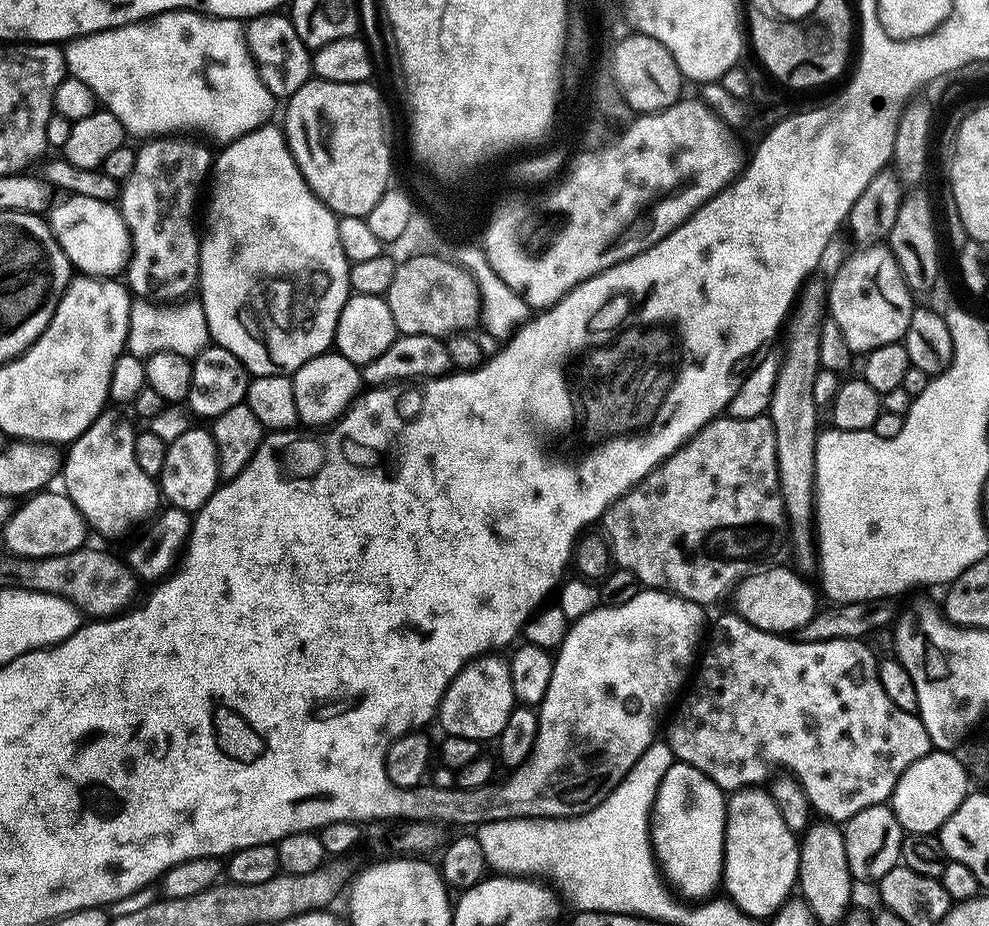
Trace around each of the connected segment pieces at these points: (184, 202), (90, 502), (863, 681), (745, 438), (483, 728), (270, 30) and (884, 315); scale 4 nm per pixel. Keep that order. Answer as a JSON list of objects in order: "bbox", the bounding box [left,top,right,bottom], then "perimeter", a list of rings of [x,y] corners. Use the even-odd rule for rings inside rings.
[{"bbox":[118,134,214,306],"perimeter":[[[161,134],[155,138],[148,138],[143,141],[144,145],[139,145],[139,147],[136,148],[136,157],[134,158],[134,166],[130,170],[130,174],[122,181],[122,183],[119,185],[118,188],[118,207],[120,209],[120,217],[124,219],[124,225],[128,228],[128,238],[130,241],[130,255],[128,257],[128,263],[126,265],[126,277],[128,276],[128,280],[126,279],[127,287],[130,289],[131,295],[133,297],[139,298],[141,301],[144,302],[155,302],[157,305],[164,306],[167,305],[169,302],[180,302],[183,301],[185,298],[191,297],[188,296],[197,291],[198,288],[198,281],[200,278],[200,238],[201,233],[198,231],[198,224],[196,228],[196,203],[200,200],[200,183],[207,181],[209,179],[210,173],[214,167],[214,152],[211,152],[210,149],[207,148],[206,145],[203,144],[200,140],[191,140],[191,135],[188,134]]]},{"bbox":[62,410,162,532],"perimeter":[[[111,410],[101,412],[95,422],[77,440],[73,440],[71,444],[67,445],[68,457],[62,460],[63,491],[72,499],[74,506],[78,506],[78,510],[85,516],[87,523],[95,531],[97,528],[100,532],[116,532],[142,516],[151,517],[162,504],[162,493],[157,481],[153,477],[147,476],[142,470],[142,466],[138,466],[138,458],[134,458],[137,429],[132,428],[131,422],[120,413],[123,411],[112,411],[116,412],[111,412]]]},{"bbox":[666,614,933,822],"perimeter":[[[735,614],[720,616],[713,624],[711,621],[698,667],[687,689],[688,697],[684,701],[683,699],[679,701],[680,709],[677,710],[676,717],[672,720],[672,729],[666,736],[667,744],[672,747],[673,757],[681,764],[689,764],[702,770],[706,778],[710,778],[728,794],[740,788],[759,785],[760,764],[773,764],[774,767],[780,768],[776,770],[791,774],[801,784],[804,793],[808,795],[809,804],[819,815],[821,812],[824,815],[821,817],[828,822],[847,822],[854,814],[858,814],[858,810],[866,810],[875,804],[885,803],[895,790],[898,778],[902,778],[904,771],[914,762],[918,762],[918,758],[926,758],[928,753],[933,751],[933,746],[919,715],[915,712],[898,710],[898,706],[894,706],[894,702],[886,698],[886,690],[882,690],[882,682],[878,682],[876,673],[877,657],[872,657],[871,650],[864,644],[866,643],[863,639],[802,641],[789,638],[778,632],[758,630],[758,626],[750,626],[750,622]]]},{"bbox":[602,414,790,606],"perimeter":[[[727,414],[709,422],[698,435],[684,443],[683,448],[658,465],[644,480],[639,480],[626,495],[612,503],[602,517],[603,531],[612,548],[612,559],[617,565],[633,572],[640,579],[641,585],[648,590],[663,590],[680,597],[681,600],[693,600],[701,606],[709,606],[715,600],[731,593],[737,584],[741,584],[747,576],[763,572],[771,568],[789,547],[790,532],[788,515],[784,512],[784,495],[780,488],[780,474],[776,465],[776,435],[771,419],[767,415],[749,420],[739,420]]]},{"bbox":[438,654,517,742],"perimeter":[[[489,654],[481,656],[478,660],[470,661],[450,682],[450,686],[440,703],[438,713],[438,724],[445,728],[443,731],[447,735],[474,738],[481,742],[487,742],[487,740],[492,742],[497,739],[500,731],[506,726],[507,719],[510,718],[512,709],[517,703],[517,698],[510,686],[510,670],[507,663],[503,659],[500,661],[498,657],[499,655]]]},{"bbox":[244,14,313,98],"perimeter":[[[256,14],[244,24],[244,41],[248,43],[248,52],[273,98],[292,96],[313,79],[312,52],[304,45],[302,38],[298,38],[298,30],[294,30],[291,19],[280,15]]]},{"bbox":[826,246,914,354],"perimeter":[[[866,246],[836,272],[826,291],[826,312],[842,330],[853,354],[867,354],[878,346],[903,341],[914,311],[914,294],[886,246]]]}]

